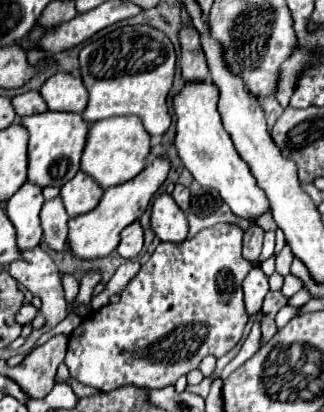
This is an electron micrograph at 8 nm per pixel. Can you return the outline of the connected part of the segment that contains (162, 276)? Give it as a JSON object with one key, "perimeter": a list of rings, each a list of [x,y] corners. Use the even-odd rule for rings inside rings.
{"perimeter":[[[215,224],[183,244],[161,242],[151,260],[141,266],[141,272],[123,290],[121,300],[83,318],[69,336],[65,364],[71,378],[85,386],[99,388],[101,392],[111,392],[127,384],[139,388],[163,388],[175,384],[179,376],[199,368],[205,356],[213,354],[219,358],[227,354],[241,340],[243,328],[249,320],[243,304],[241,282],[253,264],[243,260],[241,240],[243,230],[239,226]]]}

